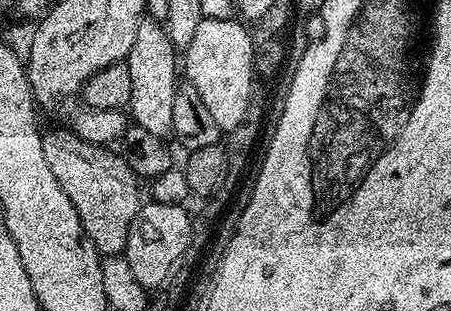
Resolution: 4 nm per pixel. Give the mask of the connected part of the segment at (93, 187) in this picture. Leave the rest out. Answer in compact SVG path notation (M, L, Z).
M69 129L47 130L42 144L48 169L52 169L56 181L60 181L60 189L68 193L68 201L72 201L86 236L96 245L99 256L122 255L128 241L128 229L144 202L143 196L138 196L140 179L130 168L129 158L121 159L109 146L84 141Z

